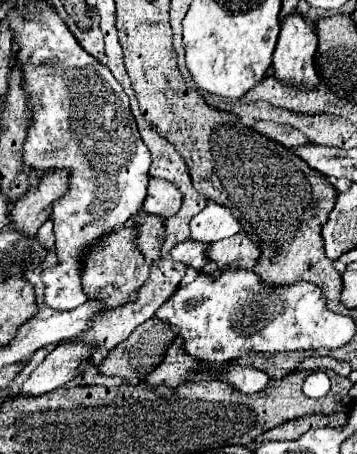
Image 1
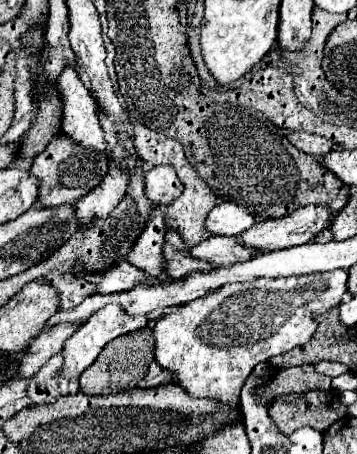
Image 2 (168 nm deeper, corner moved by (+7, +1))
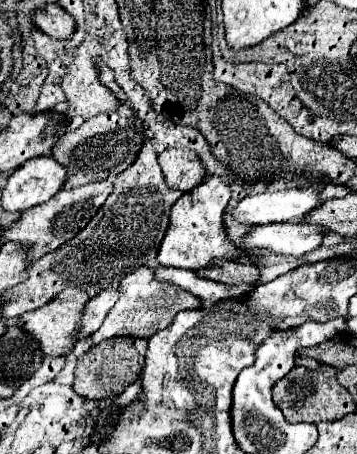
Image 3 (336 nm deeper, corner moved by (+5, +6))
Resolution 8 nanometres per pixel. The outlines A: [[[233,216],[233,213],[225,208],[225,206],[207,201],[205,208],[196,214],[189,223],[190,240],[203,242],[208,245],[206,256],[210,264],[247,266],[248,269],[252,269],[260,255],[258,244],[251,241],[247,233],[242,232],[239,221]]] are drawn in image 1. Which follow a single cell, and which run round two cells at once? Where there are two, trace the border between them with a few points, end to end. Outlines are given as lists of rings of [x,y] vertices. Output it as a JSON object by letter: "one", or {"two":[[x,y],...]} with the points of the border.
{"A":{"two":[[241,231],[239,230],[226,238],[213,241],[208,245]]}}

